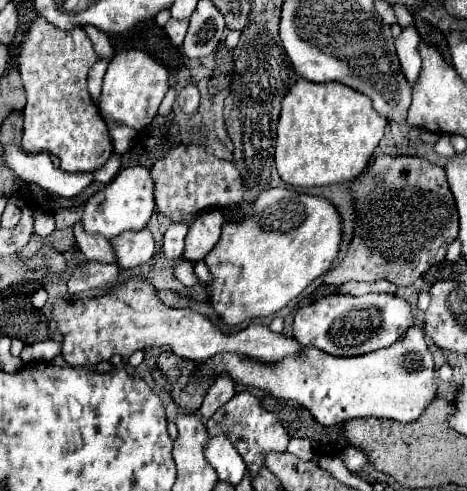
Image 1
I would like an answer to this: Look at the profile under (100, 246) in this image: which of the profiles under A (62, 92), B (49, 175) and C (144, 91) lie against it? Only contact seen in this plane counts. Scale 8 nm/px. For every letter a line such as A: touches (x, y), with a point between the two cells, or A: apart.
A: apart
B: apart
C: apart

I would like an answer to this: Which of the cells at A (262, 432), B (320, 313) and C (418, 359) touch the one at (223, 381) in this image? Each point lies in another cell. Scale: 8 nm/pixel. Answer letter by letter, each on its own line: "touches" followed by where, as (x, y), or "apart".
A: touches (221, 407)
B: apart
C: touches (229, 376)

